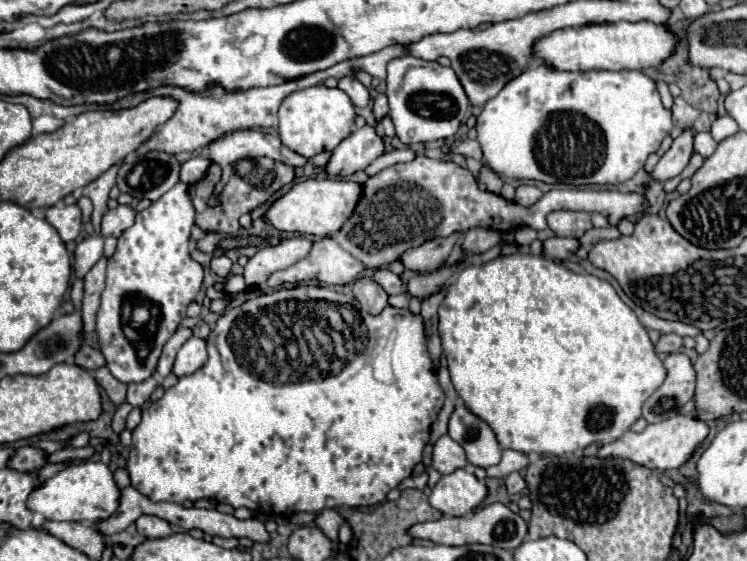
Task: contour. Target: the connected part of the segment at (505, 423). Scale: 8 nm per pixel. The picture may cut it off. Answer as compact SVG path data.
M510 253L498 255L486 263L474 263L460 271L458 279L448 285L444 301L438 307L438 333L442 339L442 351L448 359L448 371L452 385L464 405L484 419L502 449L514 449L522 453L540 453L540 455L564 455L582 451L592 443L612 443L620 439L630 425L642 415L642 403L664 383L666 369L654 351L654 345L646 333L646 327L638 321L636 313L618 297L614 287L608 281L602 281L594 275L580 275L566 269L562 263L546 257L536 257L532 253Z

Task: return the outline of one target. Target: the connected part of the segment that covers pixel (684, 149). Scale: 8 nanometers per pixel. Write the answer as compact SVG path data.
M686 129L678 139L674 139L672 147L660 157L660 161L658 161L658 165L652 169L650 177L652 177L654 181L664 183L666 179L672 179L672 177L680 175L682 169L688 165L692 153L694 153L694 147L692 147L694 141L692 141L692 139L694 139L694 135L692 135L690 129Z

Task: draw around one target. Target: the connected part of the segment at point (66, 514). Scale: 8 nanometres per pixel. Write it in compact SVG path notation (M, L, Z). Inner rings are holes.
M86 461L80 465L70 465L58 475L42 481L38 489L32 491L28 507L42 513L48 521L84 521L96 525L108 519L120 503L120 489L114 483L112 471L102 461Z

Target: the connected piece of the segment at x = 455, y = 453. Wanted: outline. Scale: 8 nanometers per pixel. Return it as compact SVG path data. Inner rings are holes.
M442 435L436 443L434 443L434 451L432 451L432 467L442 473L448 475L456 469L466 467L466 453L464 449L450 437L450 435Z

